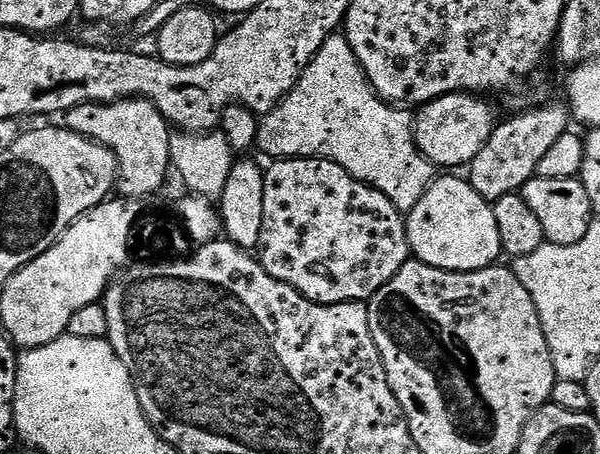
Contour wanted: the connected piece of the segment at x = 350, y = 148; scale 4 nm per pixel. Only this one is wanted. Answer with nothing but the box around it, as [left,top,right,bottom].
[258,33,436,212]

